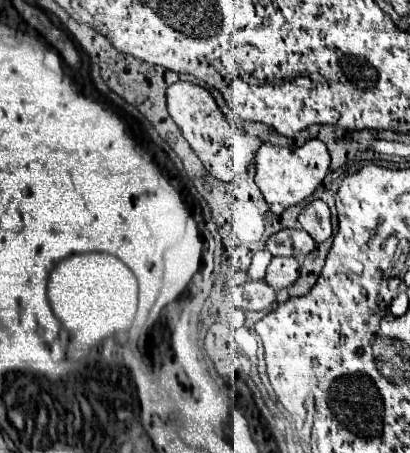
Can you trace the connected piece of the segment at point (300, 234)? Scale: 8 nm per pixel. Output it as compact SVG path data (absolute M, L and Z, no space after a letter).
M282 229L268 237L266 249L272 255L302 257L316 249L316 241L304 229Z

